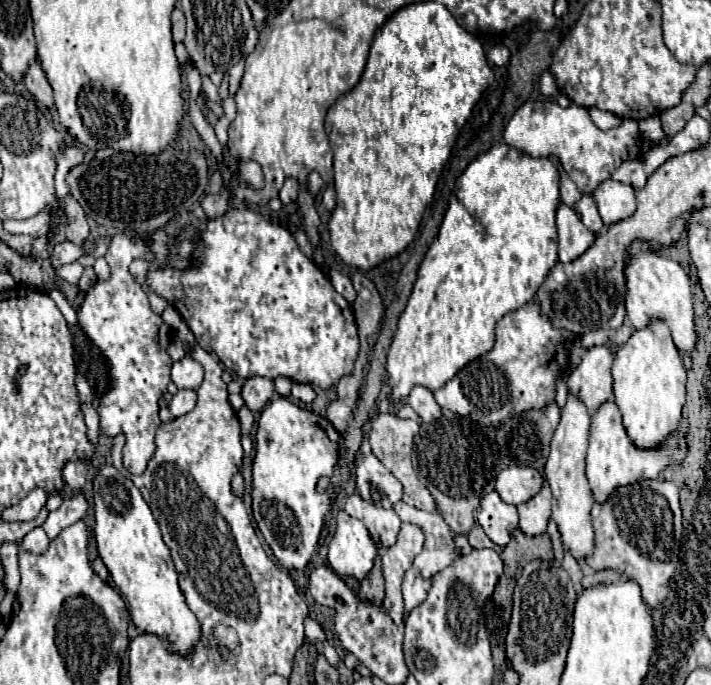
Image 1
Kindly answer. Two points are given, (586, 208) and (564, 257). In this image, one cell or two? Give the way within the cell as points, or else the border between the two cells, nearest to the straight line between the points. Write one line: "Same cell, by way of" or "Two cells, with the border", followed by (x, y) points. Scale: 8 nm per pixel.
Two cells, with the border (574, 208), (575, 213), (578, 213), (578, 216), (581, 218), (583, 225), (591, 233), (596, 234)

